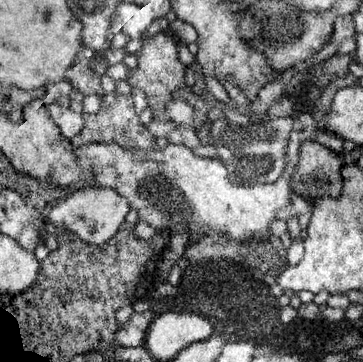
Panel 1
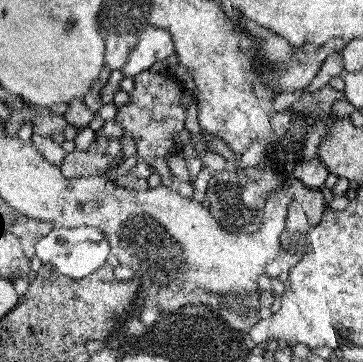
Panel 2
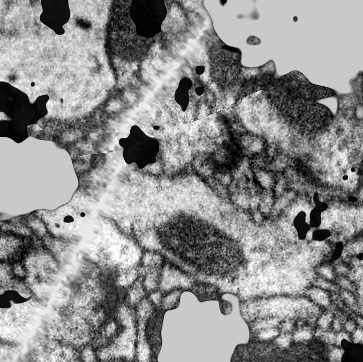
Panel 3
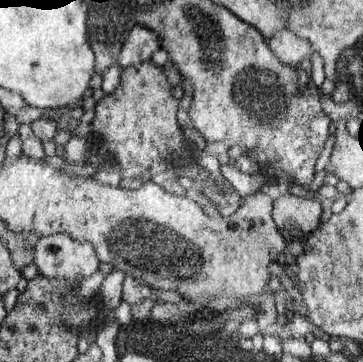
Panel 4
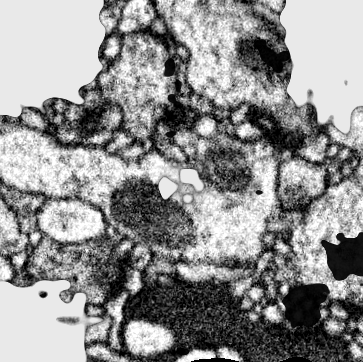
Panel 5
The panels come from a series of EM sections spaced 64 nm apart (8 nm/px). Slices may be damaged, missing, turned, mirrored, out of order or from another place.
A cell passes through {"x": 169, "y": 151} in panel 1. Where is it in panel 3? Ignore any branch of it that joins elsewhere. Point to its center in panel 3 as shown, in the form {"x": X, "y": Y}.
{"x": 253, "y": 260}

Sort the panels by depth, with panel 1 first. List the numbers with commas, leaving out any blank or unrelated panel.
1, 2, 5, 4, 3

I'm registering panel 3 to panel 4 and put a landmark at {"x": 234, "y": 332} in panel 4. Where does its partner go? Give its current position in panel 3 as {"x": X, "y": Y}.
{"x": 259, "y": 325}

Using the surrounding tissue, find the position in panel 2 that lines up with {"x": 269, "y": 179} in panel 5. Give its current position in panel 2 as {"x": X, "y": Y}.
{"x": 276, "y": 222}

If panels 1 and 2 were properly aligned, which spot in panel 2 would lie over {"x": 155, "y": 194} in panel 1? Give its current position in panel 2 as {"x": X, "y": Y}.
{"x": 139, "y": 236}

